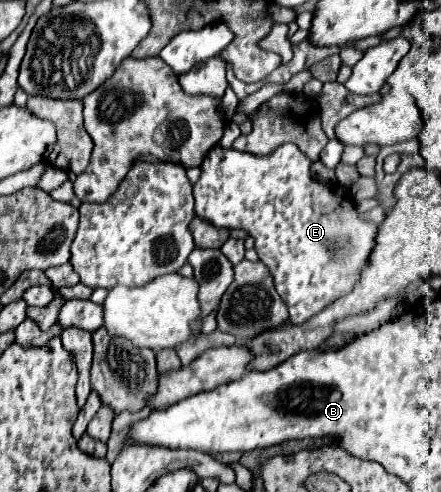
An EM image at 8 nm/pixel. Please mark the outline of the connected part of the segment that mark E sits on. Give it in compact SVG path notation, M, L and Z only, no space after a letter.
M282 144L268 156L254 156L248 152L216 146L206 154L200 166L202 174L192 186L194 214L198 218L216 228L246 230L248 236L254 238L254 250L270 270L276 292L288 306L292 324L306 322L334 300L354 290L360 270L368 264L370 252L374 250L374 238L378 234L378 224L362 220L348 194L346 208L342 208L344 194L338 192L334 184L326 186L318 178L312 178L310 164L312 162L306 158L306 154L302 154L294 144Z

